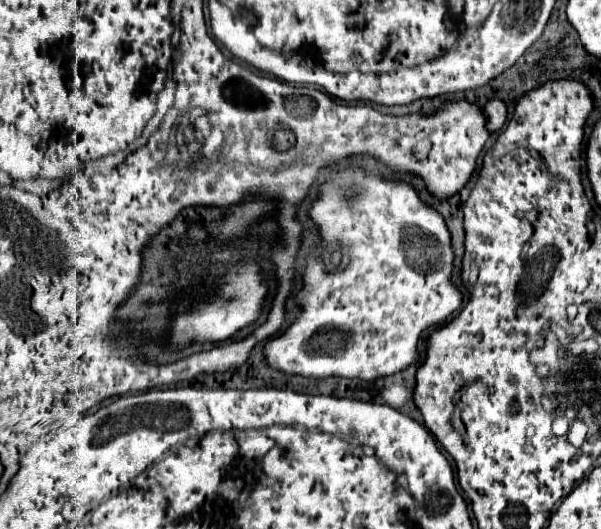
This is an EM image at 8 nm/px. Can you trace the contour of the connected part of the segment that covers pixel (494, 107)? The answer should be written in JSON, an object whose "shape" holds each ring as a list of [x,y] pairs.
{"shape":[[[495,97],[495,99],[491,99],[491,101],[485,105],[483,113],[485,113],[485,119],[487,119],[487,123],[485,123],[487,131],[489,131],[489,133],[497,133],[497,131],[503,127],[503,123],[505,123],[505,115],[507,115],[505,103],[503,103],[499,97]]]}

